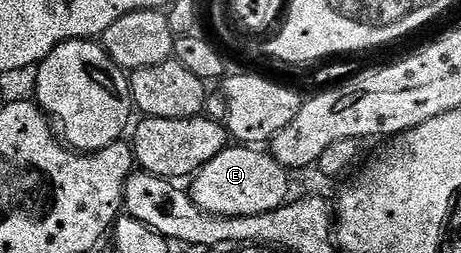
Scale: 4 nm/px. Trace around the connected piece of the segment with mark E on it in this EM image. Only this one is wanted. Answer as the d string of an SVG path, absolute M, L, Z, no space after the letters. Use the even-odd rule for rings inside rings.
M232 144L218 152L214 160L205 164L191 179L190 193L193 200L206 212L223 218L234 216L258 216L285 205L289 201L289 171L271 153L248 144ZM192 185L192 186L191 186Z

